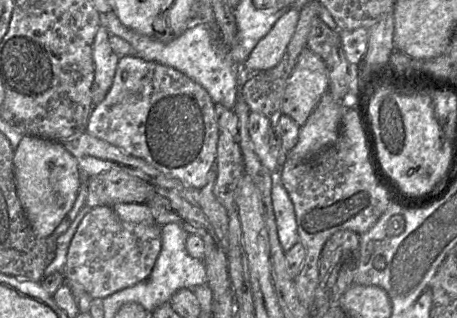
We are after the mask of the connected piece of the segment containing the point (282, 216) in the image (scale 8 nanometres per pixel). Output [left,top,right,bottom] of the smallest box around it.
[271,173,300,252]

